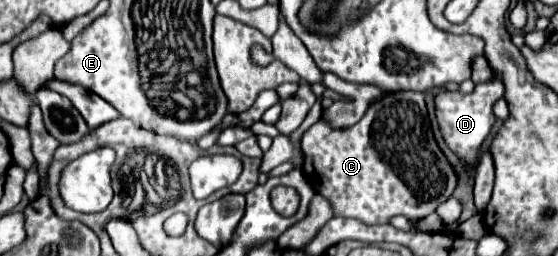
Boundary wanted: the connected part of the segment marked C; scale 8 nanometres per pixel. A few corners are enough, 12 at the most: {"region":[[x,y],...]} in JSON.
{"region":[[424,93],[344,131],[314,123],[302,171],[334,217],[414,221],[458,175]]}

